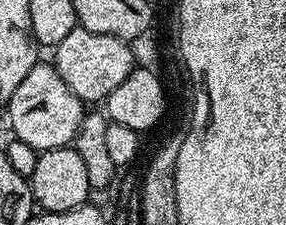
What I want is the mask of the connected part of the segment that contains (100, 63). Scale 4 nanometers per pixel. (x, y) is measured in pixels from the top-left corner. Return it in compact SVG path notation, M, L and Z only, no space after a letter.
M79 25L54 48L54 54L58 76L66 80L66 88L85 104L100 104L107 100L110 92L130 76L133 61L132 46L125 39L102 36L102 32L90 32Z

